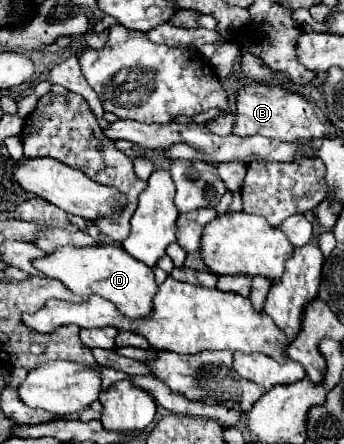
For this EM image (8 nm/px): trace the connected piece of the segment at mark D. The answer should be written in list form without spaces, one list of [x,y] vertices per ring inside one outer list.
[[[96,243],[90,247],[72,247],[72,245],[56,247],[52,253],[34,259],[32,265],[46,277],[62,281],[74,295],[78,297],[100,295],[112,301],[120,313],[132,319],[150,313],[152,297],[158,289],[158,285],[154,283],[154,273],[148,265],[130,257],[122,247],[106,243]]]

